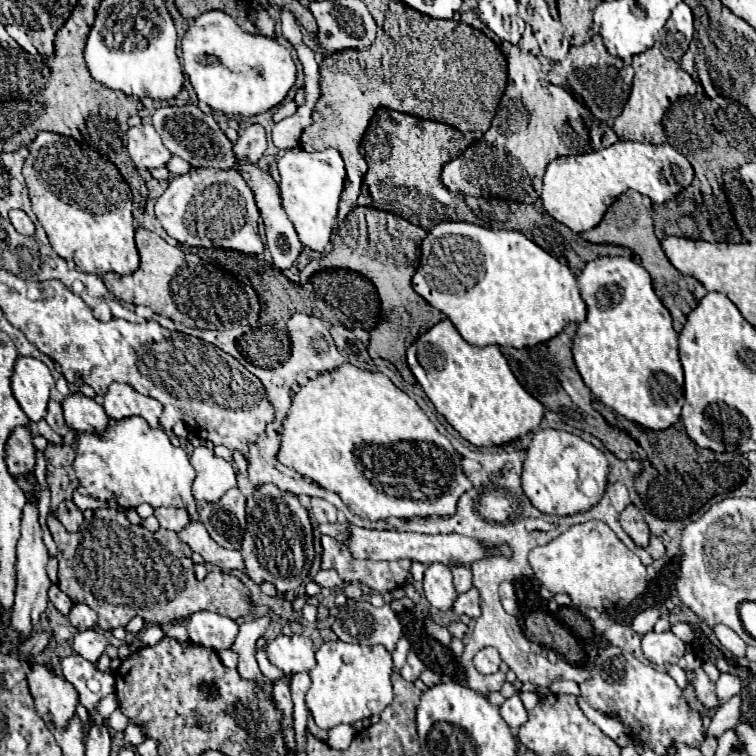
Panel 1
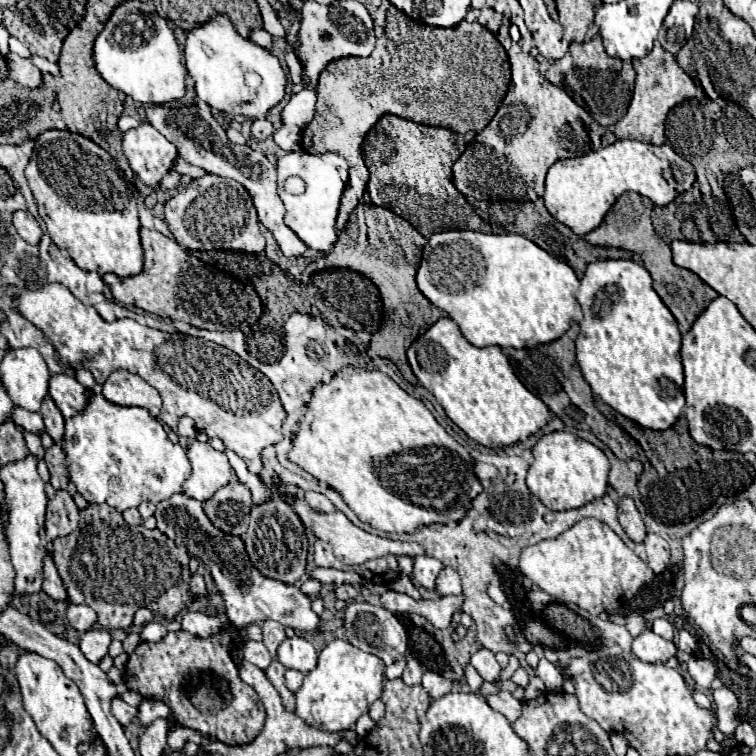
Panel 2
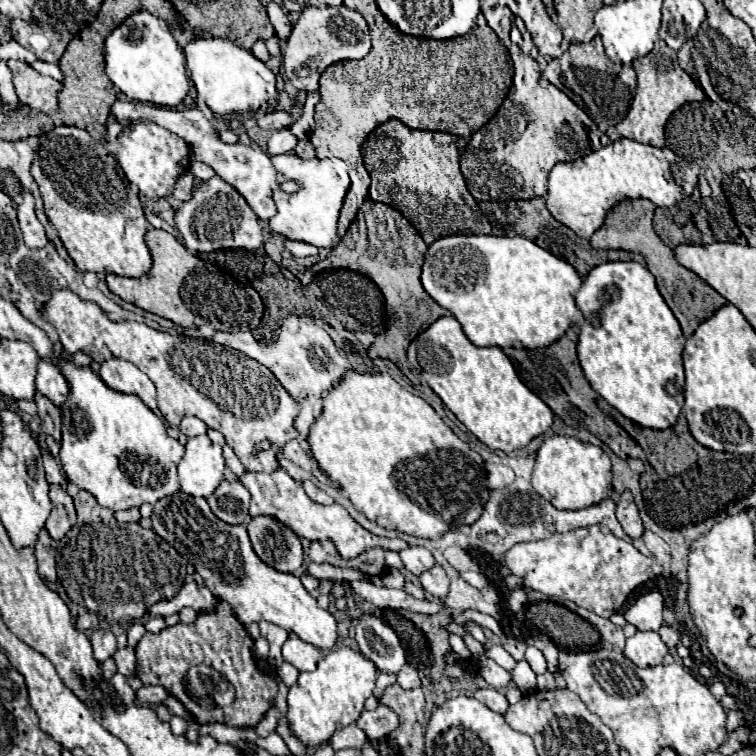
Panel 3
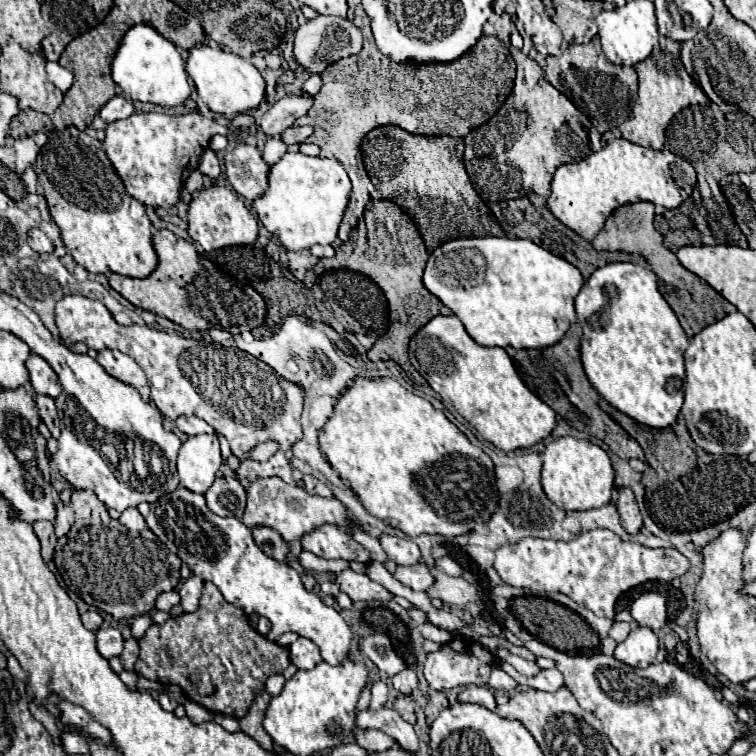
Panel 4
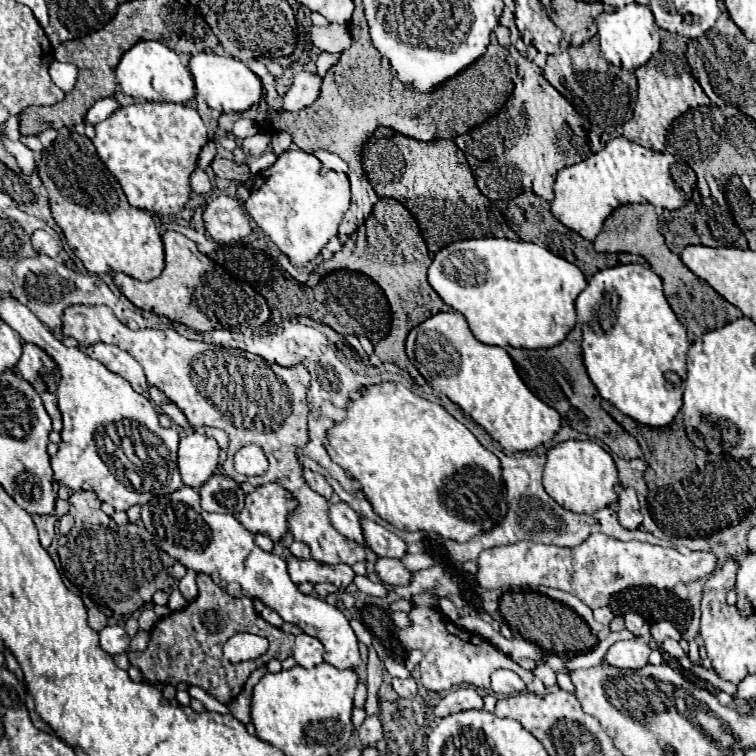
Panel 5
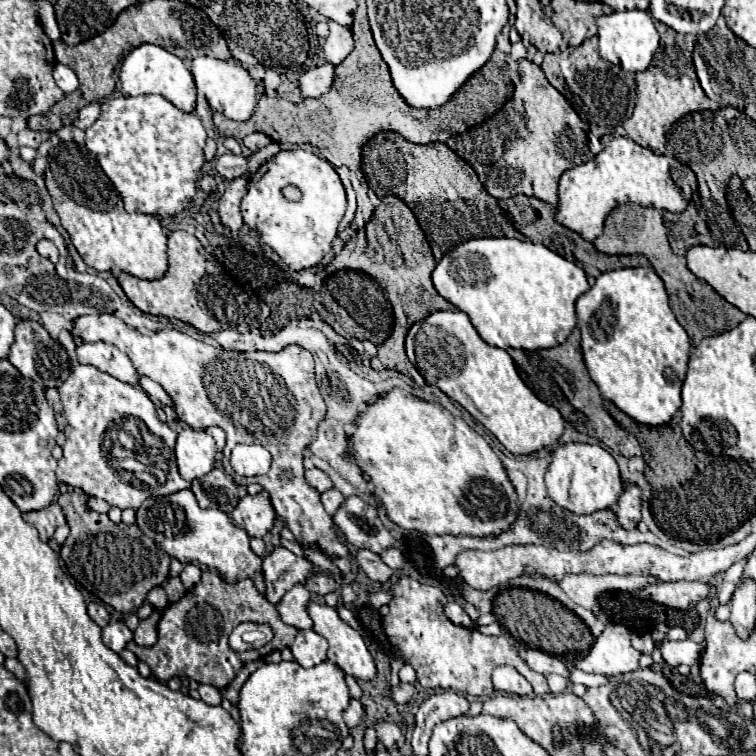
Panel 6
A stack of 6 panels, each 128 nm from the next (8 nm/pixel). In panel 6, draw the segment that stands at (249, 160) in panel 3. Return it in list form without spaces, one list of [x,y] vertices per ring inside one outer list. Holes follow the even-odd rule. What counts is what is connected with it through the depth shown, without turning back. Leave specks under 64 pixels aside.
[[[96,102],[88,104],[78,114],[78,128],[80,130],[88,130],[98,118],[100,118],[100,104],[96,104]],[[252,132],[252,134],[244,136],[244,140],[242,140],[242,142],[246,144],[246,148],[248,148],[250,152],[256,152],[256,150],[264,148],[266,144],[270,144],[272,140],[270,140],[266,134],[262,134],[262,132]]]

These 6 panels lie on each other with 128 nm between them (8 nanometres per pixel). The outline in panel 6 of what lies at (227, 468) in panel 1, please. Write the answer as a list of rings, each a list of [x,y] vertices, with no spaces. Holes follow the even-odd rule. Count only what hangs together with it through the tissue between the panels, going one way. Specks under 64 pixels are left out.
[[[184,428],[174,446],[180,476],[184,480],[196,480],[208,474],[214,468],[216,452],[216,442],[206,430]]]

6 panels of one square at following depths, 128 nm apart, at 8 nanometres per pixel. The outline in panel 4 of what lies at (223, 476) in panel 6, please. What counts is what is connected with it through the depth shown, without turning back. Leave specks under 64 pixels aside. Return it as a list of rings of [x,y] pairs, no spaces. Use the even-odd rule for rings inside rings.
[[[222,468],[214,484],[204,494],[206,506],[218,516],[242,518],[246,508],[246,490],[240,486],[236,474],[230,468]]]

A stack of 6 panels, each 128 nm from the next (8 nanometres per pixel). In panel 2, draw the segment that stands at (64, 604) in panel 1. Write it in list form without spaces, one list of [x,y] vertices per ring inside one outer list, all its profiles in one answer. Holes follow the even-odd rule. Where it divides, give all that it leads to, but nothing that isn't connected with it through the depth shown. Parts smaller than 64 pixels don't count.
[[[46,550],[44,554],[44,582],[42,582],[42,588],[48,596],[52,596],[54,600],[66,600],[66,588],[58,576],[58,570],[54,566],[54,560],[52,560],[52,554]]]

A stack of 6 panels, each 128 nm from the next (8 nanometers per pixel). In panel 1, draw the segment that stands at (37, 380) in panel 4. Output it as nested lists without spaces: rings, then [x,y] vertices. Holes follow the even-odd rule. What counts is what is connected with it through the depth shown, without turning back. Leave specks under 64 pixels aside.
[[[72,392],[62,400],[64,420],[80,432],[102,432],[108,426],[108,416],[100,404],[80,392]]]

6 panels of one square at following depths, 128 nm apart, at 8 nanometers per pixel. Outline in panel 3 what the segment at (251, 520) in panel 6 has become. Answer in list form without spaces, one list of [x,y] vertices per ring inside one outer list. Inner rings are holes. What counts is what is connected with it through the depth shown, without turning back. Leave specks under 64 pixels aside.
[[[282,468],[272,472],[272,474],[254,474],[254,472],[246,472],[242,476],[242,484],[250,490],[252,500],[250,500],[250,516],[270,516],[280,520],[284,526],[288,526],[292,532],[296,532],[298,538],[306,538],[306,540],[334,540],[338,552],[342,558],[354,558],[360,552],[364,552],[366,548],[386,548],[386,550],[402,550],[406,548],[404,540],[398,538],[382,538],[376,536],[372,532],[368,532],[366,528],[362,528],[350,514],[346,508],[342,508],[340,504],[332,504],[332,506],[324,506],[318,504],[314,500],[310,500],[302,488],[300,482],[292,480]]]

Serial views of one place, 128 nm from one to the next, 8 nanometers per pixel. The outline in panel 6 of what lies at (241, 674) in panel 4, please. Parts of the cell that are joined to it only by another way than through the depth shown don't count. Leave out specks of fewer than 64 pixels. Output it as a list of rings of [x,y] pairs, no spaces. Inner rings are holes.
[[[202,572],[202,580],[190,588],[178,602],[172,602],[164,608],[162,618],[158,622],[158,642],[150,648],[138,646],[134,640],[126,644],[138,660],[146,662],[152,670],[152,676],[160,682],[168,682],[174,676],[188,676],[198,684],[210,684],[218,690],[226,688],[238,670],[262,656],[268,656],[272,650],[282,650],[290,646],[296,636],[296,628],[288,626],[280,620],[274,604],[268,602],[266,594],[260,594],[252,580],[240,580],[236,584],[224,582],[216,572]],[[240,622],[264,622],[274,630],[272,642],[262,648],[236,652],[228,646],[228,636],[234,626]],[[192,630],[192,632],[190,632]]]

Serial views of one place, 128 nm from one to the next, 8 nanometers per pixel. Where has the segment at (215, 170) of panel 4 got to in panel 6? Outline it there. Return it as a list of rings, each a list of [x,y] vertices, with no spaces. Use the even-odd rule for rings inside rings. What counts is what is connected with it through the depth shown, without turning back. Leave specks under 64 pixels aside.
[[[226,152],[224,156],[220,156],[216,160],[216,172],[226,180],[234,180],[234,178],[244,176],[246,168],[248,168],[246,158],[244,156],[234,156],[232,152]]]

